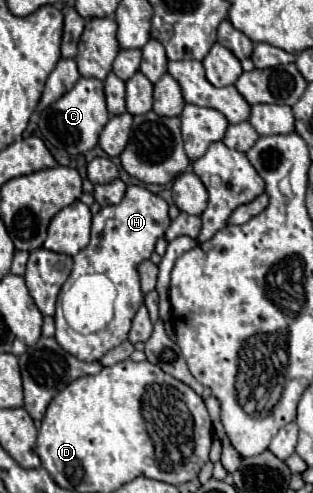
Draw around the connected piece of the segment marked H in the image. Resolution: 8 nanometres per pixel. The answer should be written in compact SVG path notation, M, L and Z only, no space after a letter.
M131 184L131 186L127 186L127 192L119 204L103 206L97 214L93 214L91 242L87 244L87 248L83 248L73 258L71 276L67 278L67 282L63 284L61 290L67 290L67 286L71 286L81 274L101 272L103 278L107 278L107 282L111 282L111 286L115 286L115 294L111 294L111 306L107 306L107 310L111 310L111 314L107 314L107 322L103 322L103 326L99 326L99 330L95 330L95 334L79 334L73 328L69 328L69 324L65 322L63 310L61 310L61 300L59 300L57 312L55 312L55 328L57 328L55 340L65 352L73 354L75 358L79 358L83 362L95 362L105 352L109 352L111 348L115 348L127 340L133 316L139 310L139 306L143 304L137 268L143 260L151 258L151 254L155 252L155 242L169 228L171 218L167 214L167 208L169 206L161 196L149 192L143 186Z

